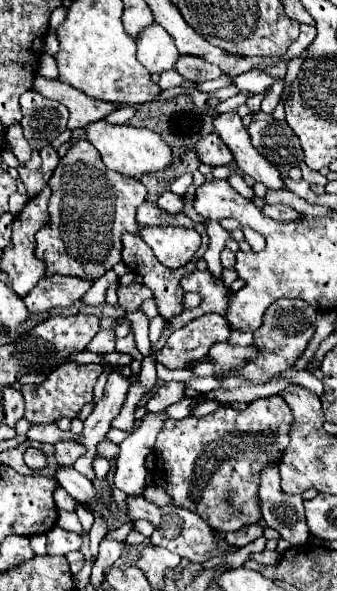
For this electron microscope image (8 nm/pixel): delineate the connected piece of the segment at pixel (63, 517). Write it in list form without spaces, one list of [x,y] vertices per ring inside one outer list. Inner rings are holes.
[[[62,510],[58,511],[58,520],[56,525],[64,528],[65,530],[76,532],[79,535],[83,532],[82,525],[76,512],[64,512]]]

